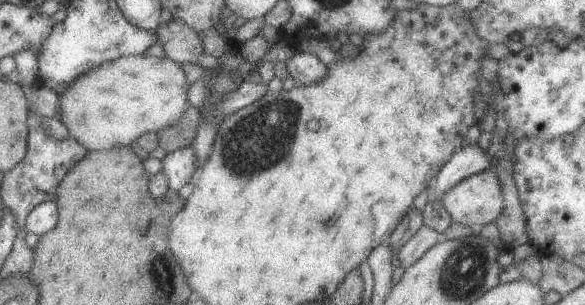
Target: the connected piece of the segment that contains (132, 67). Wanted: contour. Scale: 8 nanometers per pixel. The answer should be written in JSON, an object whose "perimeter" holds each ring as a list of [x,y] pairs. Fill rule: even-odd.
{"perimeter":[[[133,55],[123,57],[119,60],[109,61],[103,64],[102,67],[95,68],[85,76],[81,76],[65,94],[61,94],[61,121],[68,128],[70,136],[77,138],[83,146],[86,146],[90,151],[107,151],[113,148],[119,148],[123,146],[133,146],[141,136],[149,134],[151,132],[160,133],[165,128],[179,124],[183,120],[183,116],[187,114],[187,108],[191,108],[193,101],[190,97],[191,80],[185,72],[185,68],[181,66],[181,63],[174,61],[169,56],[155,57],[150,55]]]}

